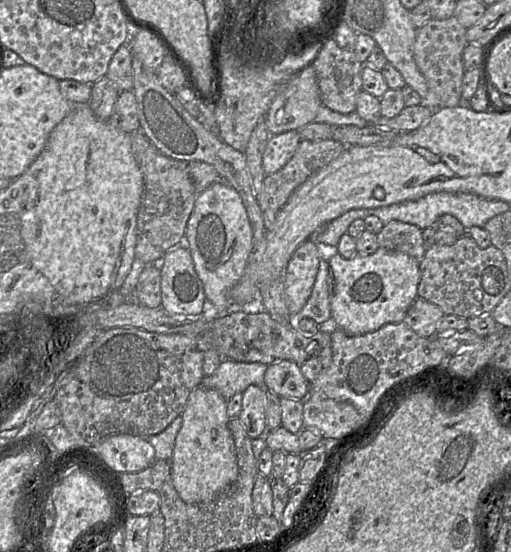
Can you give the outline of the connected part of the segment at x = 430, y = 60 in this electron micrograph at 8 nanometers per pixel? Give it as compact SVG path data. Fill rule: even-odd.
M454 16L444 20L432 18L416 30L413 57L428 86L428 94L422 99L422 105L432 110L440 110L467 104L462 99L462 81L466 71L463 65L463 50L468 44L466 31Z

